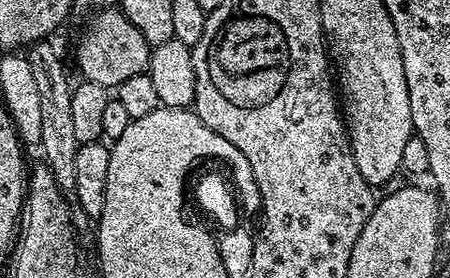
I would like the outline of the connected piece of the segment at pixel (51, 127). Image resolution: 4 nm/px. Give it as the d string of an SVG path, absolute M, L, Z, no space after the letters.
M42 40L28 47L27 57L31 64L31 72L35 72L35 85L39 90L39 109L41 111L41 145L39 153L42 154L44 165L55 176L55 184L61 189L61 195L66 202L76 203L75 192L75 156L79 143L75 140L74 124L71 117L71 96L73 86L65 76L65 68L61 64L57 50L52 41Z

